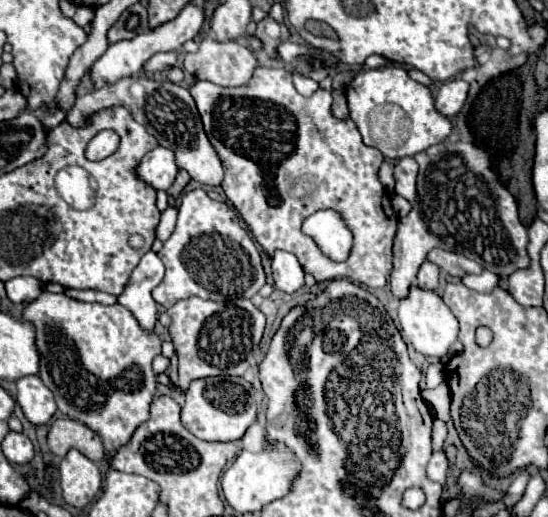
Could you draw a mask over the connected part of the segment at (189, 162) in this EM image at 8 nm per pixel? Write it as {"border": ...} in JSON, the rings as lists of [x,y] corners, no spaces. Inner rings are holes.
{"border":[[[127,77],[115,85],[101,87],[89,95],[83,95],[81,99],[77,99],[75,107],[67,113],[65,121],[79,127],[79,125],[83,125],[87,115],[113,107],[113,105],[125,107],[137,123],[147,127],[147,131],[159,141],[159,145],[173,149],[177,167],[185,169],[195,181],[199,181],[203,185],[221,185],[221,181],[223,181],[221,161],[203,131],[195,101],[185,87],[175,85],[171,81],[153,81],[147,77]]]}

